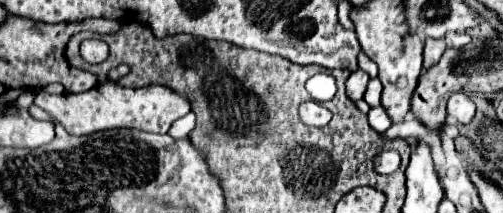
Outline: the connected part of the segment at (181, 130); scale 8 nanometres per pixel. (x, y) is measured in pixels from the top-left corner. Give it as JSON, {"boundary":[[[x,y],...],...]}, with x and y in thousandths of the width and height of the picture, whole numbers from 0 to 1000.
{"boundary":[[[378,521],[366,559],[354,559],[354,568],[346,568],[346,587],[338,596],[338,634],[346,634],[346,643],[374,643],[382,615],[386,615],[386,587],[390,587],[390,549],[386,549],[386,531]]]}

